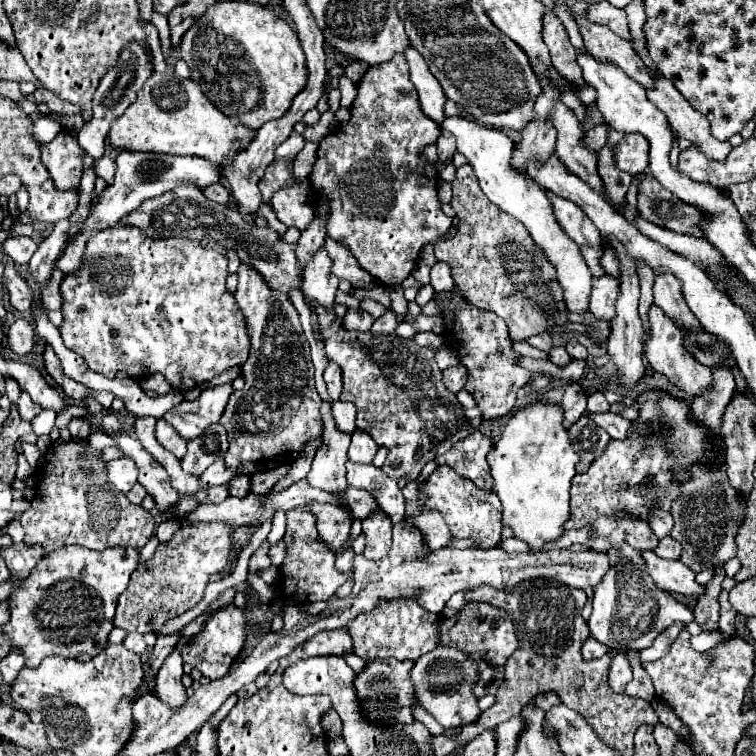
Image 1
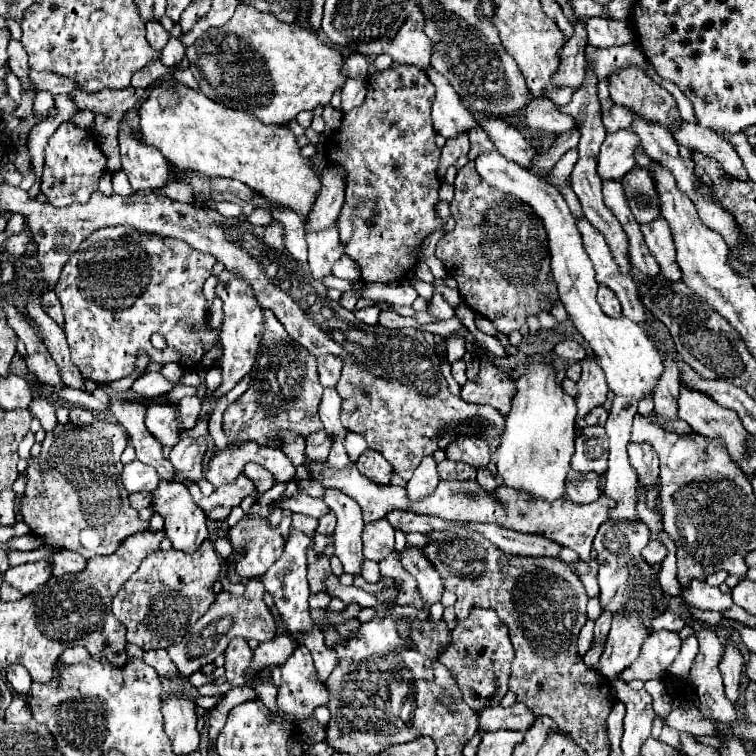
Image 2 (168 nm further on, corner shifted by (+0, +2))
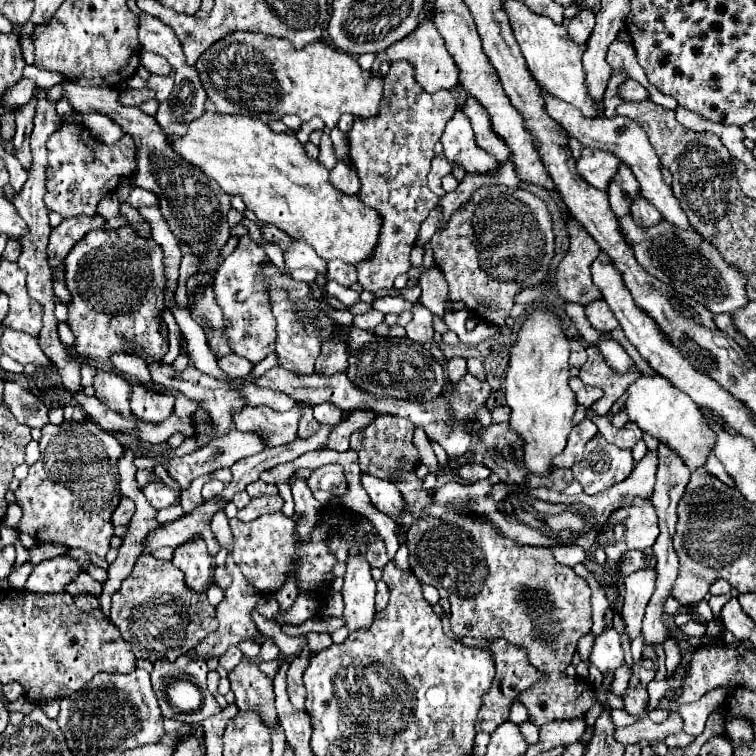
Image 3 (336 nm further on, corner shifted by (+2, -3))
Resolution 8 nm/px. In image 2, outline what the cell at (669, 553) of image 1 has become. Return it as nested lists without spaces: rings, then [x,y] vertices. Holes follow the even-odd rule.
[[[650,540],[650,544],[642,550],[642,558],[650,566],[654,566],[656,562],[662,562],[666,558],[666,546],[662,542],[658,542],[658,540]]]

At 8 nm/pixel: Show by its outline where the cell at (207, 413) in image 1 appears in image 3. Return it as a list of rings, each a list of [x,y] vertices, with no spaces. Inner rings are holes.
[[[240,237],[238,247],[220,265],[220,269],[216,271],[216,279],[212,283],[216,303],[220,305],[226,321],[222,337],[228,341],[228,347],[236,355],[248,357],[250,363],[260,363],[270,353],[276,353],[276,319],[272,315],[270,303],[266,301],[266,285],[260,271],[260,263],[264,261],[270,261],[266,253],[250,237]]]

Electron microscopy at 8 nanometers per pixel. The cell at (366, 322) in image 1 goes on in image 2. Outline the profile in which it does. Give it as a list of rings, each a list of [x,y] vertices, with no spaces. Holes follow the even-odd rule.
[[[370,306],[370,308],[358,310],[358,312],[354,312],[354,314],[356,314],[356,318],[358,318],[362,324],[374,326],[374,324],[378,324],[378,314],[380,314],[380,308],[376,308],[376,306]]]

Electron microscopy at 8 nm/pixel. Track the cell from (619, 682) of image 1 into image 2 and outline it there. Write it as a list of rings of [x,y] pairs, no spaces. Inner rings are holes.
[[[616,614],[610,626],[610,634],[606,640],[606,648],[600,656],[598,672],[610,680],[616,680],[618,674],[628,668],[634,658],[638,658],[638,650],[642,642],[650,636],[648,628],[642,624],[638,614],[624,616]]]

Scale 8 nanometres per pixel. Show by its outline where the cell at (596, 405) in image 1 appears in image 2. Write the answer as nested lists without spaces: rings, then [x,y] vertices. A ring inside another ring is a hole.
[[[598,406],[596,410],[592,410],[586,418],[578,418],[576,420],[576,430],[580,430],[580,428],[586,428],[586,426],[604,426],[604,422],[606,422],[606,410],[602,408],[602,406]]]

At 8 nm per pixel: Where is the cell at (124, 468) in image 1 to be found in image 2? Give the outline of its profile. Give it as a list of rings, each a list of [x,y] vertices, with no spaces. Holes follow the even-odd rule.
[[[134,460],[130,464],[124,464],[122,482],[128,492],[140,492],[140,490],[154,492],[158,488],[160,476],[156,474],[156,470],[152,466],[146,466],[140,460]]]

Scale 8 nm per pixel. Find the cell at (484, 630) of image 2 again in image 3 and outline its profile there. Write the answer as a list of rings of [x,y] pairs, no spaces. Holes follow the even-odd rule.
[[[488,639],[488,651],[492,653],[492,661],[496,665],[496,675],[494,675],[492,687],[482,697],[482,707],[480,707],[478,719],[476,719],[476,731],[492,733],[500,723],[504,723],[508,719],[508,709],[512,705],[512,699],[516,699],[524,687],[530,687],[532,683],[536,683],[540,679],[540,673],[528,663],[528,657],[524,655],[522,647],[510,645],[504,639]]]

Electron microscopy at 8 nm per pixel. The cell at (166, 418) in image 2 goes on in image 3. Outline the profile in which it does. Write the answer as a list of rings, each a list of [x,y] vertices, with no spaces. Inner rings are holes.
[[[132,385],[132,411],[140,421],[162,423],[172,415],[174,397]]]

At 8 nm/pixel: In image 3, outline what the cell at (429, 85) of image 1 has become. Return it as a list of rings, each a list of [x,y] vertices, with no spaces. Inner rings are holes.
[[[460,107],[446,123],[440,141],[444,145],[444,155],[452,165],[462,165],[466,171],[478,171],[478,173],[488,173],[498,167],[498,161],[476,145],[470,119],[468,115],[464,115]]]

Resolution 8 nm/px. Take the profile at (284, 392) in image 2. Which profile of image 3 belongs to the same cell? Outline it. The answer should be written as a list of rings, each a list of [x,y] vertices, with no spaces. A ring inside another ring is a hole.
[[[304,405],[302,407],[302,417],[300,417],[300,423],[298,423],[298,437],[300,439],[308,439],[312,435],[316,435],[320,429],[320,423],[312,417],[312,405]]]

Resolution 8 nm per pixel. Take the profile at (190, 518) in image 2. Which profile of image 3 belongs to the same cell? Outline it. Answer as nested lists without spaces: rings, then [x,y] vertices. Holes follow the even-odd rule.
[[[198,535],[174,549],[172,563],[186,573],[186,583],[194,591],[206,591],[210,579],[210,565],[212,557],[206,549],[204,539]]]

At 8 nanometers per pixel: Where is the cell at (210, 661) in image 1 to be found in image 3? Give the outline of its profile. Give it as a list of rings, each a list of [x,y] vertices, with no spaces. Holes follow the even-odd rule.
[[[242,659],[230,673],[228,673],[232,693],[236,695],[236,705],[240,711],[256,711],[268,727],[276,721],[274,709],[274,691],[272,679],[258,669],[256,663]]]

